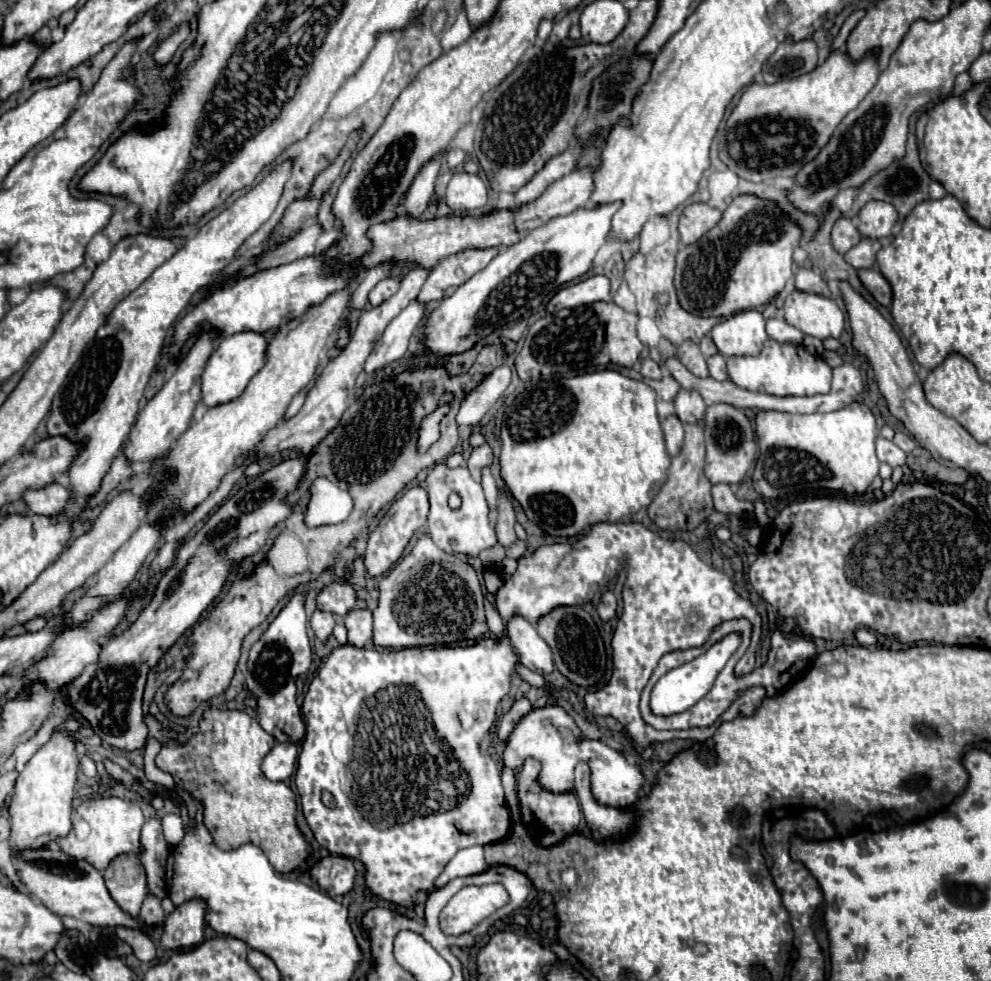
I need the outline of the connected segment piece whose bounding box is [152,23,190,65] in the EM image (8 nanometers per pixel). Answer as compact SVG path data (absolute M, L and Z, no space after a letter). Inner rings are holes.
M184 23L174 33L170 33L166 39L162 39L158 43L158 47L154 49L154 55L152 55L154 57L154 63L156 65L166 65L174 57L176 49L188 39L188 35L190 35L190 25Z

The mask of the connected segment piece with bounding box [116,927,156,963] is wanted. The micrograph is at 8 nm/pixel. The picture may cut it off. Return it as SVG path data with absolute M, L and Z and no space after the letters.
M116 927L116 935L132 947L134 955L136 955L140 961L150 963L150 961L156 959L156 945L154 945L150 939L146 939L146 935L144 935L142 931L126 929L126 927Z

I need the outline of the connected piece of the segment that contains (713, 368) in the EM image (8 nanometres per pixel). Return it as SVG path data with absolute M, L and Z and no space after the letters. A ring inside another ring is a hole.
M712 355L708 359L708 369L710 369L710 377L716 381L726 381L728 373L726 373L726 359L722 355Z

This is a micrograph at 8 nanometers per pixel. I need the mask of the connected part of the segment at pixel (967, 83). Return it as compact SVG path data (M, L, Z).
M960 73L956 77L956 83L954 83L954 95L964 95L964 91L968 91L972 87L972 79L968 73Z

